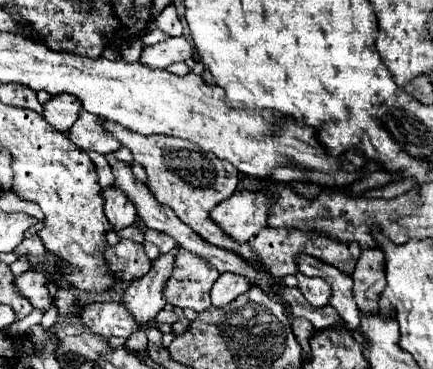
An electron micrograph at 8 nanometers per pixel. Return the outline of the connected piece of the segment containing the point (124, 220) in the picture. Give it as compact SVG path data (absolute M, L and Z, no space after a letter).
M118 187L104 189L102 197L104 197L106 219L110 221L110 225L114 225L116 231L134 225L136 209L134 209L134 205L128 201L128 197Z

